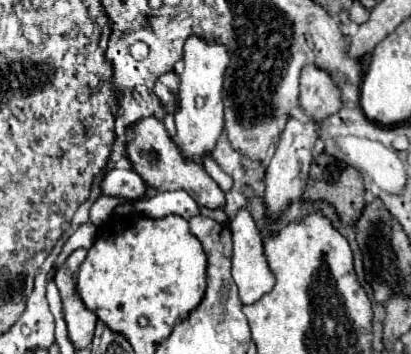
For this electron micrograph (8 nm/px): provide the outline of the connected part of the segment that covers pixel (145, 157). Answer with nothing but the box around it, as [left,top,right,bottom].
[127,118,225,208]

